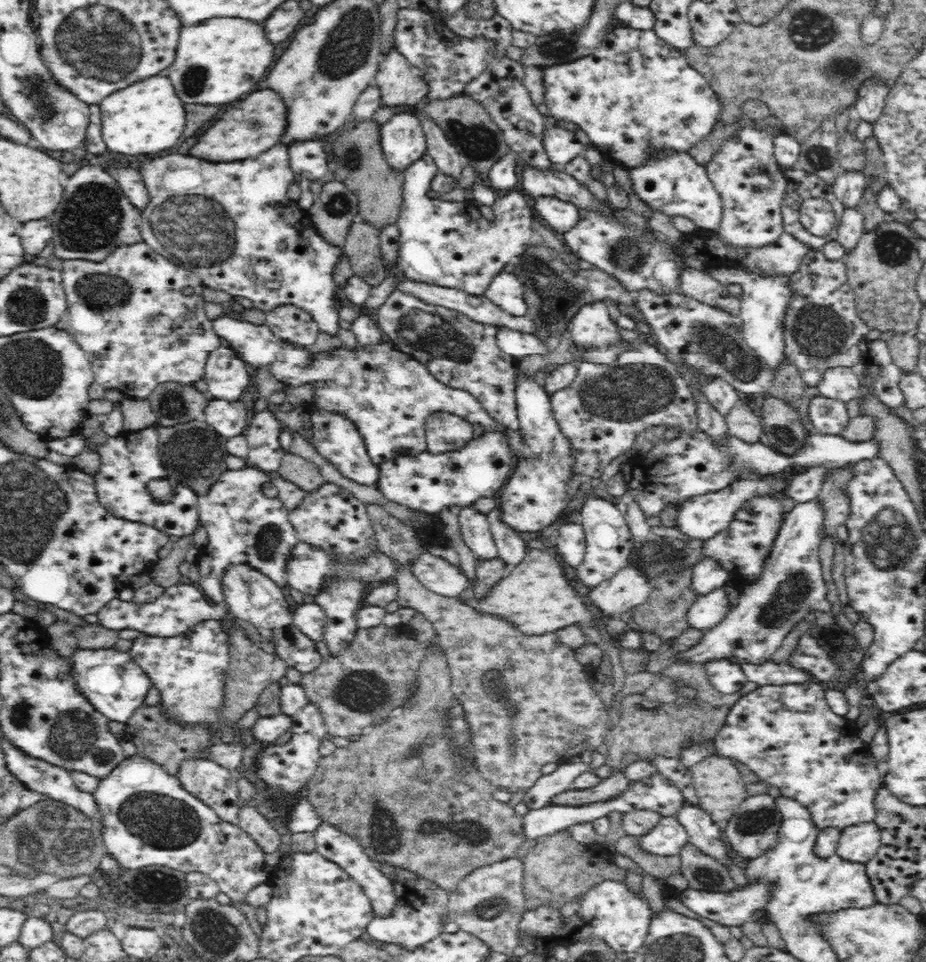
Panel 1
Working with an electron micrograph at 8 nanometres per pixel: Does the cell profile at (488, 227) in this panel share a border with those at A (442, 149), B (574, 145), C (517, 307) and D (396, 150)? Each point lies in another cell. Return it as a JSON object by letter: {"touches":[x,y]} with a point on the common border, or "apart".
{"A":{"touches":[433,160]},"B":"apart","C":{"touches":[490,280]},"D":{"touches":[413,161]}}

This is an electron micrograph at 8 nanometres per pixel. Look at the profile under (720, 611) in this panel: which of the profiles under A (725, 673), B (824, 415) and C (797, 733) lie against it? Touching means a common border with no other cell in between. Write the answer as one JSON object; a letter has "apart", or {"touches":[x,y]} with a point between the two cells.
{"A":"apart","B":"apart","C":"apart"}

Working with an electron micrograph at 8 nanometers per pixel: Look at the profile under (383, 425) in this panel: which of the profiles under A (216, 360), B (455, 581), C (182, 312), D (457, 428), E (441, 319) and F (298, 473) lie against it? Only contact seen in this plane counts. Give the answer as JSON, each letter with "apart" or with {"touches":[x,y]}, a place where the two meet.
{"A":{"touches":[236,353]},"B":"apart","C":{"touches":[215,333]},"D":{"touches":[443,412]},"E":{"touches":[449,384]},"F":"apart"}

